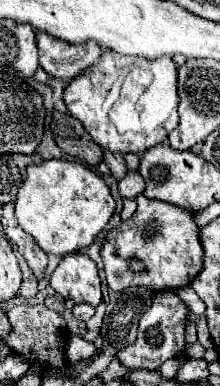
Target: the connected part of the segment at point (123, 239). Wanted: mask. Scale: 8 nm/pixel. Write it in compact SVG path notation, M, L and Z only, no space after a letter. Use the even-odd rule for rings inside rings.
M138 196L138 210L130 220L124 220L118 228L110 230L102 246L102 260L106 270L108 288L122 294L130 286L146 288L150 292L180 290L202 272L204 268L204 250L200 244L200 228L196 226L196 214L188 208L168 204L164 200L152 200ZM128 258L140 258L148 272L132 276L128 270Z

